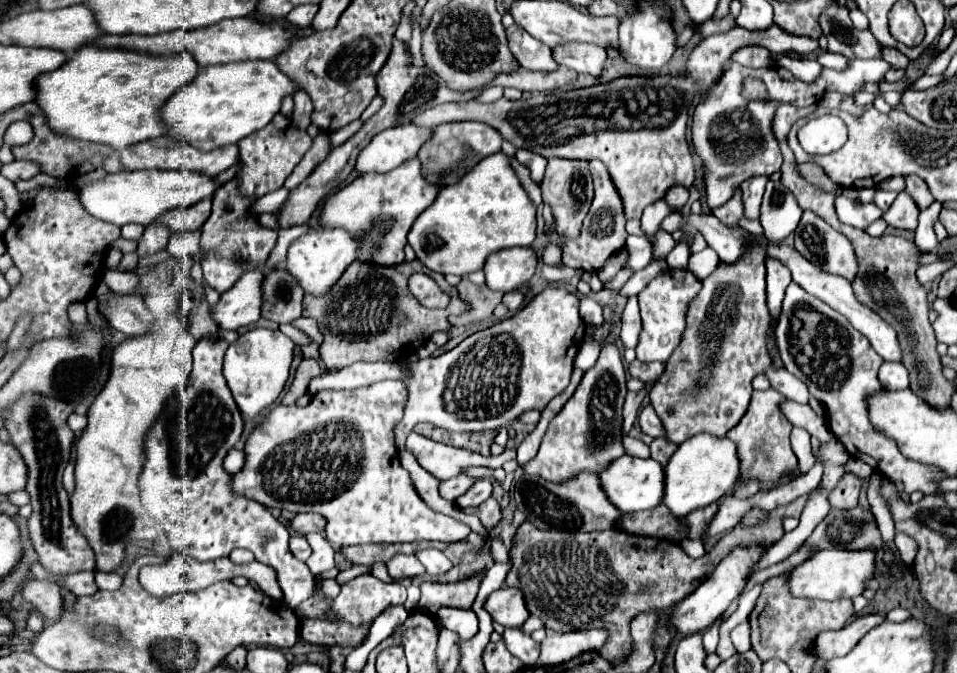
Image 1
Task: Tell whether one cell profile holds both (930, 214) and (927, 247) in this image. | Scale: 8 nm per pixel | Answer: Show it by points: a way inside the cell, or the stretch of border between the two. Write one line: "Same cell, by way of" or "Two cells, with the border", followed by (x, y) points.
Same cell, by way of (923, 231)

